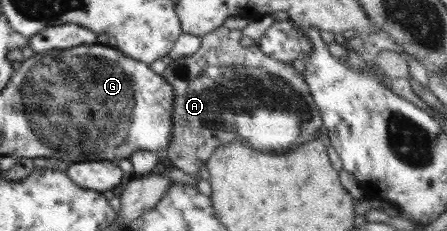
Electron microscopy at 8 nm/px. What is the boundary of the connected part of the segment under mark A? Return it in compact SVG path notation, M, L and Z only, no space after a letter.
M221 25L200 37L201 46L195 54L173 60L161 74L174 90L171 144L167 146L164 154L169 158L171 167L197 179L198 191L210 197L211 186L208 181L199 178L199 169L219 146L227 146L228 143L240 139L254 150L262 152L286 147L297 148L319 139L322 118L304 76L295 70L292 63L281 62L263 54L257 44L244 47L240 43L243 37L242 30L230 30Z

